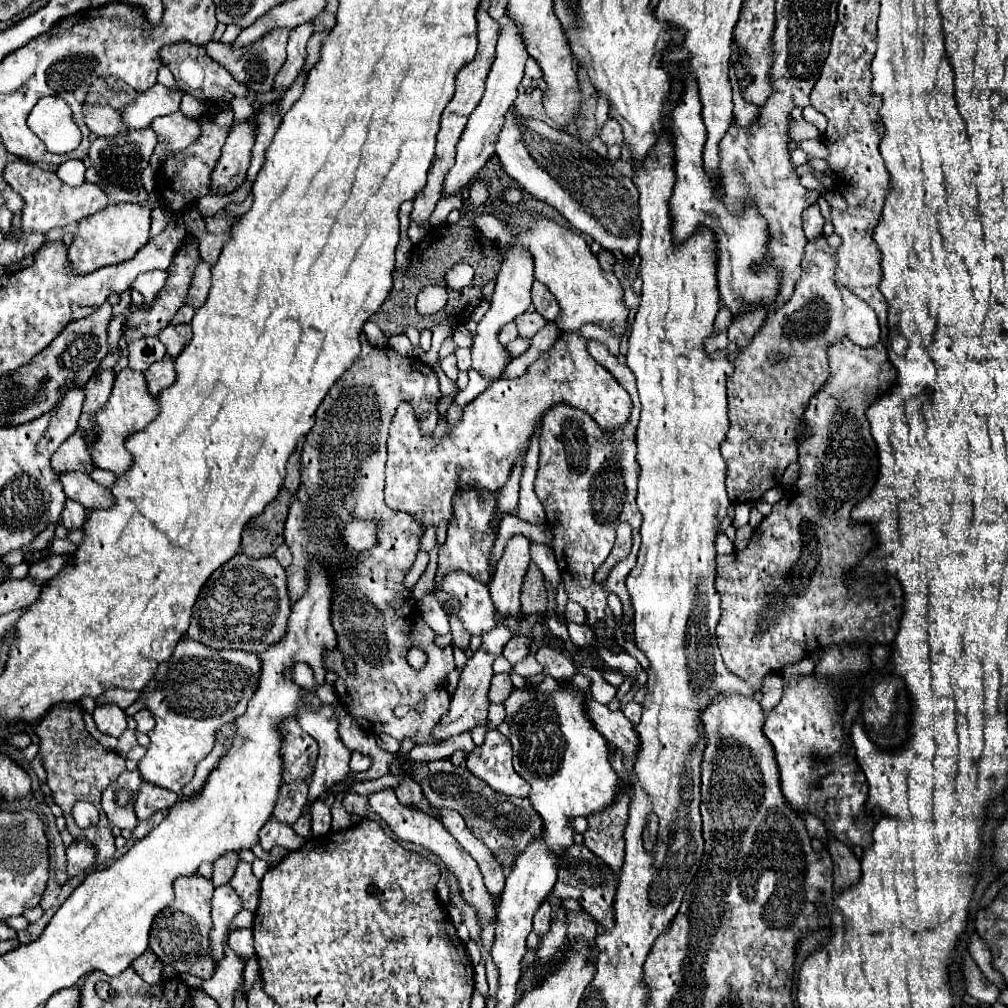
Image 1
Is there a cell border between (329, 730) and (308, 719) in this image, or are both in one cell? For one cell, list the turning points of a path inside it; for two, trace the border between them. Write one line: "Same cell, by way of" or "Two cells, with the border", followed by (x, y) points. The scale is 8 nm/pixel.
Same cell, by way of (319, 728)

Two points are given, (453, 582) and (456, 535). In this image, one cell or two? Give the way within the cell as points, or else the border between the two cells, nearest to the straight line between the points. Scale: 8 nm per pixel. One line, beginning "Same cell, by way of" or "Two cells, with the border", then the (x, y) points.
Two cells, with the border (437, 582), (445, 574), (453, 570), (462, 570), (470, 574), (475, 580), (488, 585)

